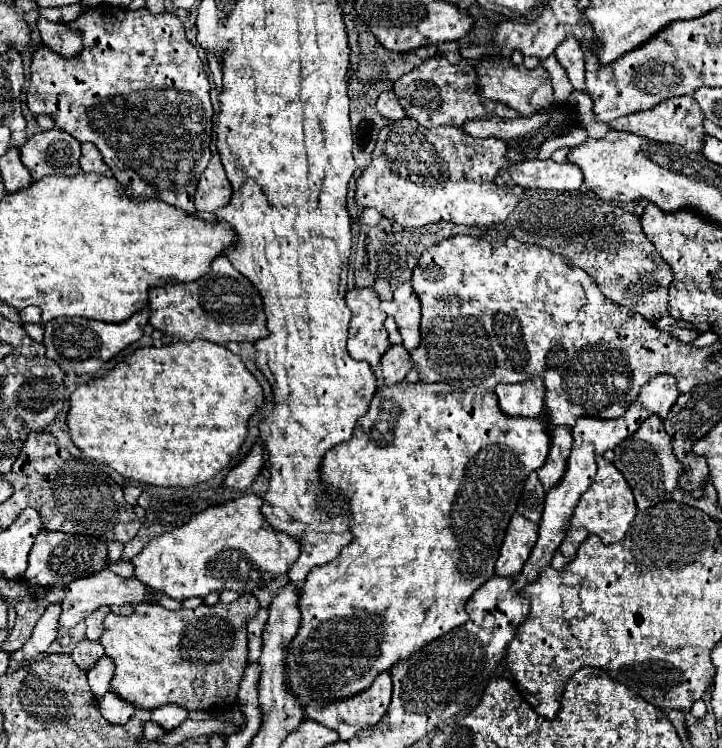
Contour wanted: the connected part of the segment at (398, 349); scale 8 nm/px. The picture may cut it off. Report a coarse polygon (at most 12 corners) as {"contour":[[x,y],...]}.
{"contour":[[391,345],[381,361],[385,385],[397,385],[413,369],[403,345]]}

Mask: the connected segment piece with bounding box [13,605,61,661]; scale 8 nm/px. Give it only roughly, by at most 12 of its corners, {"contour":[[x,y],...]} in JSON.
{"contour":[[61,605],[37,621],[31,639],[13,653],[17,661],[47,651],[59,631]]}

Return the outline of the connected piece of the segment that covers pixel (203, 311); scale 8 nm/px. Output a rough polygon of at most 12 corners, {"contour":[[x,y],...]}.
{"contour":[[227,257],[151,289],[151,325],[175,341],[267,337],[259,291]]}

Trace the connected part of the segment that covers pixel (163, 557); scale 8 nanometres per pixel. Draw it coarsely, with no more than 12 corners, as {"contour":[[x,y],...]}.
{"contour":[[259,495],[207,507],[131,559],[169,597],[267,587],[299,541]]}

